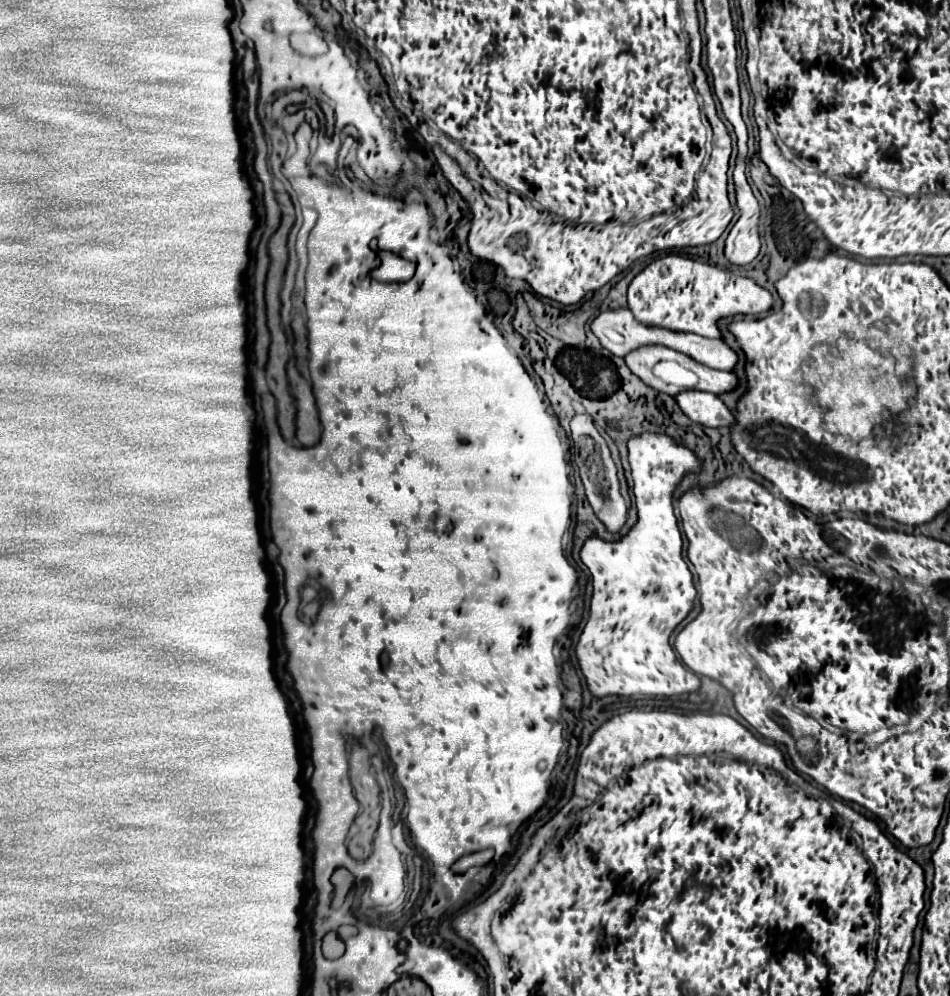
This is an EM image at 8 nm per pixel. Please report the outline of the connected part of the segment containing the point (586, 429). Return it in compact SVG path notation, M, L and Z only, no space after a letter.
M576 414L570 422L570 430L572 430L572 440L574 440L572 454L574 454L574 460L578 464L582 484L586 488L586 498L588 498L594 514L606 526L606 530L612 534L618 534L622 530L622 526L626 524L628 506L620 494L620 482L616 476L616 466L614 466L614 460L610 456L608 444L600 436L600 432L596 430L596 426L588 414Z

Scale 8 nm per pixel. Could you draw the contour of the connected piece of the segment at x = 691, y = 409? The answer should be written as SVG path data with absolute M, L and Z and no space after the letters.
M686 390L676 396L676 402L688 418L702 426L732 428L736 424L736 414L716 394Z

